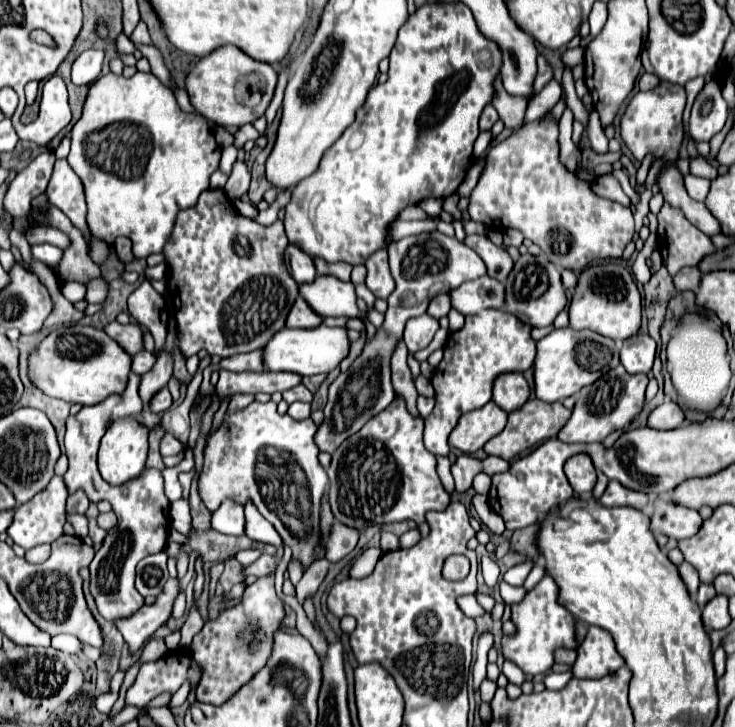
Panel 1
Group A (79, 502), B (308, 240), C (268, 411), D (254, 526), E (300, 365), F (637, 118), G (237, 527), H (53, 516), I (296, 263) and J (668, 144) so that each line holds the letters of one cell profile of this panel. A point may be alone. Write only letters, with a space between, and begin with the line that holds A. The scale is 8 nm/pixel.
A
B
C
D
E
F J
G
H
I

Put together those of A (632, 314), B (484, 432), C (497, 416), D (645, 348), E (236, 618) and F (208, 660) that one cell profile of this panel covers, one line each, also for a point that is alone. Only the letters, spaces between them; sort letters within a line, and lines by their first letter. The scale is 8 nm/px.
A
B C
D
E F

